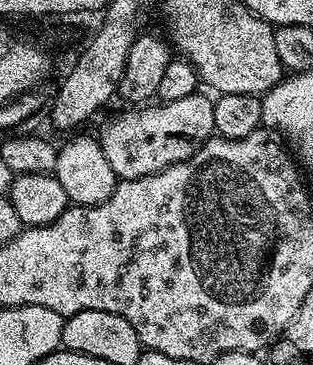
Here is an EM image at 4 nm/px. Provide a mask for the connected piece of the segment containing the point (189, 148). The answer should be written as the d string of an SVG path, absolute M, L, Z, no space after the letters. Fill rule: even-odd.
M197 91L188 94L188 98L138 106L112 117L103 126L102 133L97 133L96 139L102 145L104 158L108 158L108 166L112 166L115 177L118 180L144 178L192 158L198 147L215 135L214 100L202 95Z

